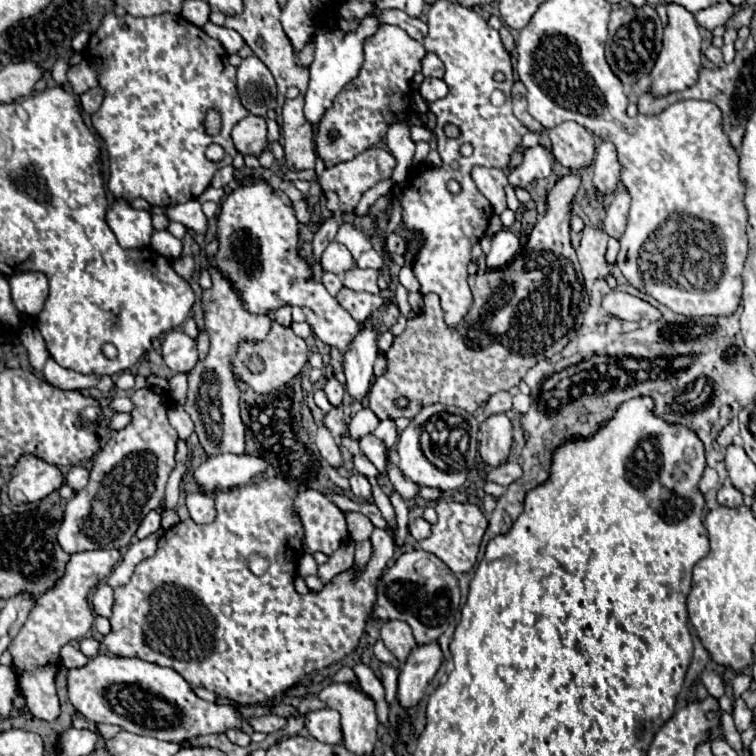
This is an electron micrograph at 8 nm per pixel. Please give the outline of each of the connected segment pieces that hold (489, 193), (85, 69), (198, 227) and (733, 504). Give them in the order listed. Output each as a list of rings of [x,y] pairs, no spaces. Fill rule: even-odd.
[[[475,166],[473,168],[473,180],[475,180],[479,192],[493,204],[493,212],[501,214],[507,208],[507,202],[505,202],[507,176],[497,168]]]
[[[83,60],[81,64],[69,68],[69,72],[67,72],[67,82],[69,82],[69,86],[73,88],[75,94],[83,94],[83,92],[87,92],[89,88],[93,88],[93,86],[99,84],[95,70],[93,70],[85,60]]]
[[[197,200],[177,204],[177,206],[169,206],[167,208],[167,218],[173,220],[173,222],[185,224],[195,234],[203,234],[207,230],[207,218],[205,218],[205,214],[201,210],[201,204]]]
[[[725,482],[717,494],[717,502],[727,508],[739,508],[743,504],[743,494],[737,488],[733,488],[729,482]]]

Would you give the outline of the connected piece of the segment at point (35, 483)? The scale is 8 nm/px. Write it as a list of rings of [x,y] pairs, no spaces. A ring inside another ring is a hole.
[[[23,454],[13,468],[13,478],[7,486],[11,502],[21,504],[21,500],[17,500],[17,492],[21,492],[27,502],[39,502],[47,498],[53,490],[59,490],[61,484],[63,474],[57,466],[51,466],[37,456]]]

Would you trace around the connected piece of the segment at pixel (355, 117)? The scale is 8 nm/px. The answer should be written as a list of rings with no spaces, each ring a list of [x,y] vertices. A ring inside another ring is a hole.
[[[379,24],[375,36],[369,36],[363,42],[363,68],[359,76],[345,84],[343,92],[335,98],[333,106],[325,112],[319,122],[315,152],[325,162],[327,168],[353,160],[359,152],[375,146],[385,138],[385,132],[391,124],[417,124],[423,126],[419,116],[409,108],[409,86],[415,72],[421,70],[421,58],[427,54],[421,42],[413,40],[399,26]],[[393,92],[393,98],[391,98]]]

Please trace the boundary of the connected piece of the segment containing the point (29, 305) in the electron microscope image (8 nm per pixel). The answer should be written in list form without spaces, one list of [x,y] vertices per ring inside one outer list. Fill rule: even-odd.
[[[23,272],[9,278],[11,300],[19,312],[37,316],[43,310],[47,298],[47,276],[41,272]]]

